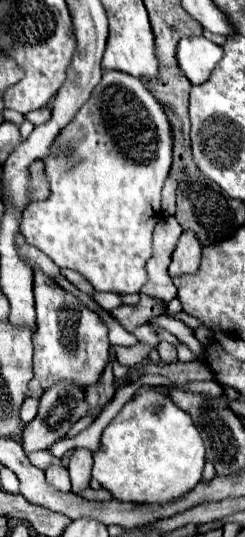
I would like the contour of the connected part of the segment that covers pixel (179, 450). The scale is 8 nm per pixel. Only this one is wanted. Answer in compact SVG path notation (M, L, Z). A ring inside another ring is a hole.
M164 388L136 394L106 426L100 450L94 454L92 478L120 502L162 504L186 494L202 480L204 442L192 418L178 408Z

